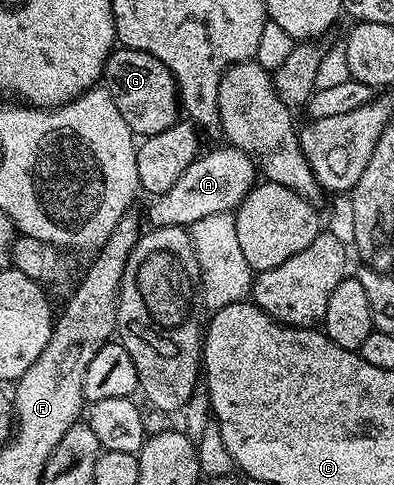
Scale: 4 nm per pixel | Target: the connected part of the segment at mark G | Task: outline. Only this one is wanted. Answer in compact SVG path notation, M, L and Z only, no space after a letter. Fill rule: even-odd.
M122 46L116 47L107 60L105 87L113 102L117 102L121 118L125 118L136 137L146 138L161 134L161 130L169 130L180 119L179 85L165 66L165 62L153 58L153 54Z

